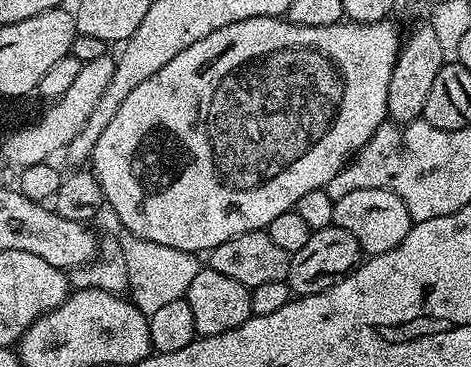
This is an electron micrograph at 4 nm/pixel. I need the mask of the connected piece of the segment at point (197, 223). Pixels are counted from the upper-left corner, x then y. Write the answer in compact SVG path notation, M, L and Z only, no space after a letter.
M256 17L224 25L224 29L208 33L208 37L200 37L196 45L188 45L184 53L176 53L160 73L152 73L148 81L140 81L140 85L120 101L120 109L116 109L112 121L108 121L104 133L100 133L100 141L96 141L88 163L100 181L105 206L109 210L111 207L115 217L123 223L121 226L136 237L146 237L158 245L172 245L172 249L181 251L208 253L216 245L224 245L227 238L240 237L240 233L265 231L275 217L280 217L280 213L295 210L304 193L326 188L328 181L346 168L379 125L387 122L388 81L398 60L399 46L400 34L390 21L343 21L336 25L310 26L290 23L285 17Z

